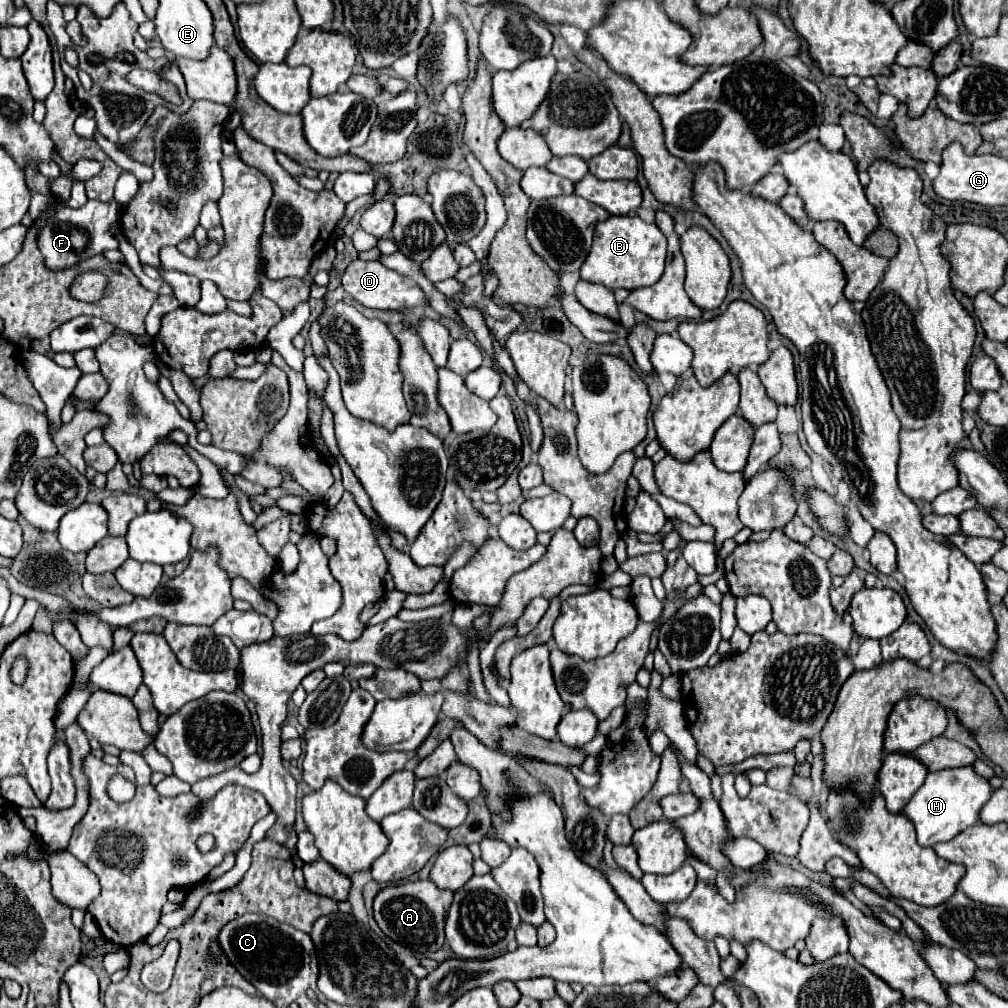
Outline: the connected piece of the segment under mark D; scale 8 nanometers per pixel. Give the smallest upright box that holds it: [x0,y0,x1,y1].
[343,259,427,309]

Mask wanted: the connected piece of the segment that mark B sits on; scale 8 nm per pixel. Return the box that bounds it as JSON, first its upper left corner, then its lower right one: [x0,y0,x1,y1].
[581,215,667,291]

